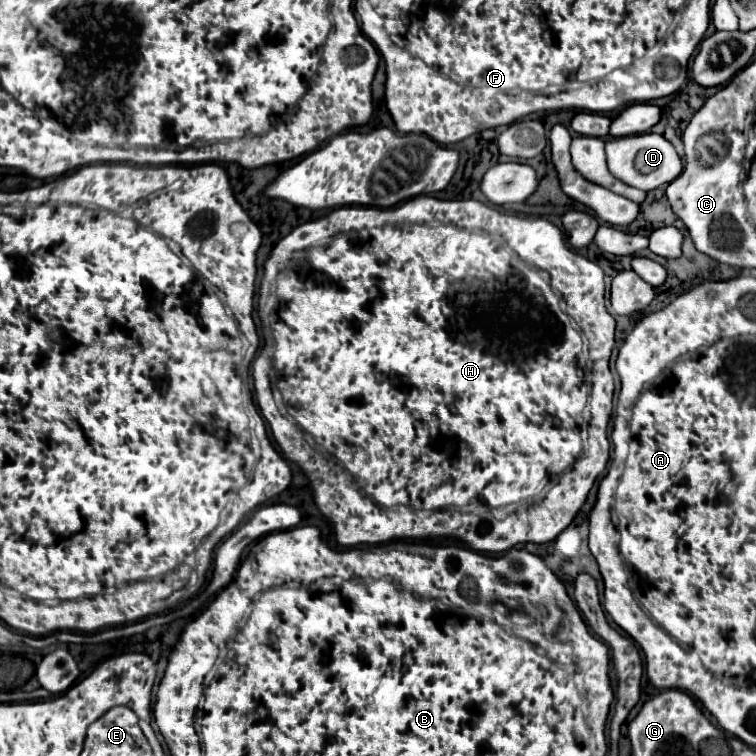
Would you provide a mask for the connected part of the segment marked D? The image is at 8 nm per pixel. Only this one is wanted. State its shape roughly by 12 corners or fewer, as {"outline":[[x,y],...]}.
{"outline":[[657,133],[609,139],[609,171],[643,191],[683,171]]}

